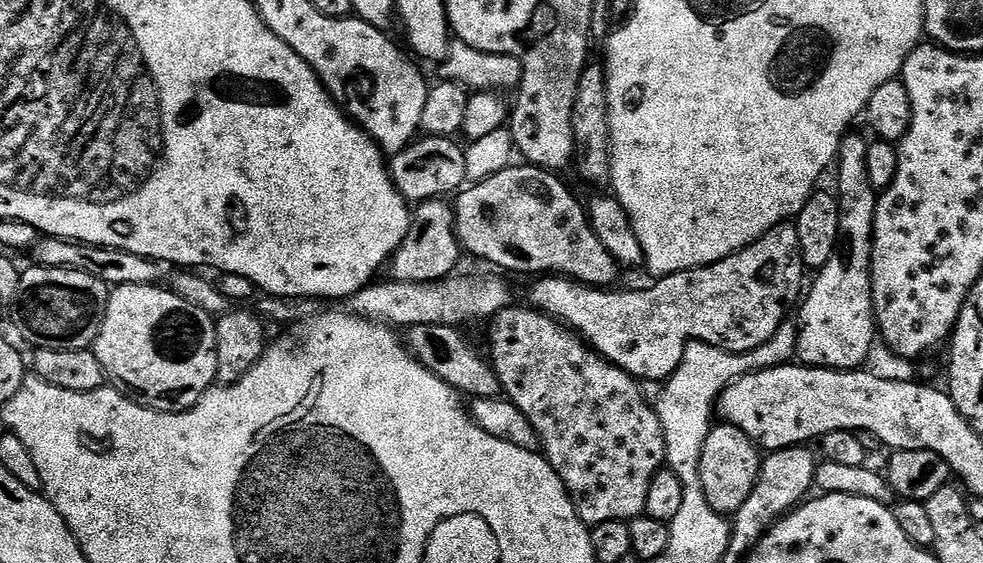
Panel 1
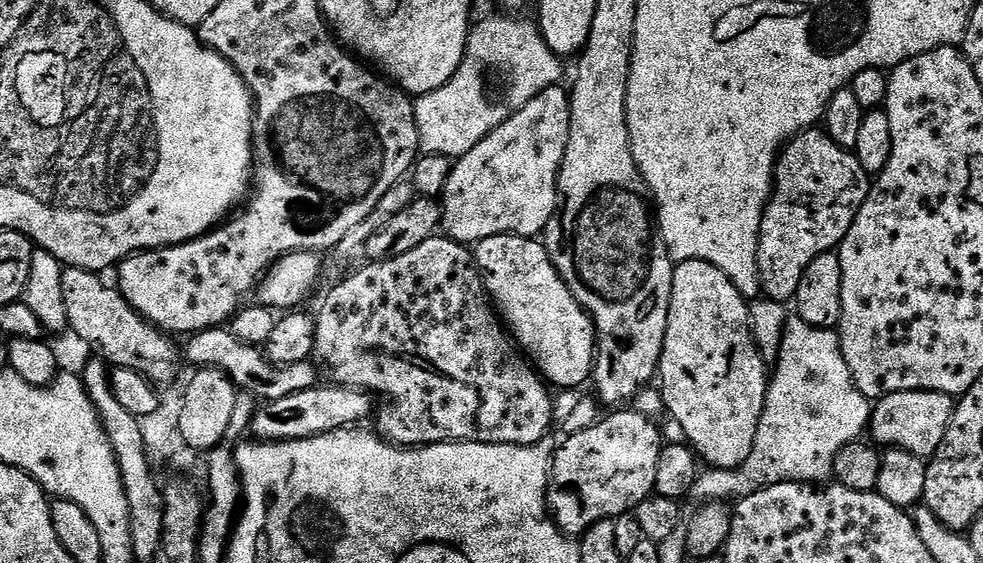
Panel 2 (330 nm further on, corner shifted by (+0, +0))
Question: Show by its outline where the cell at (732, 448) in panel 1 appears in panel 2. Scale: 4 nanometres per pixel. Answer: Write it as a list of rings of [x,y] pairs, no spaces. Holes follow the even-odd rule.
[[[679,261],[672,270],[672,297],[664,349],[660,355],[658,388],[663,395],[667,415],[672,415],[680,423],[685,436],[683,439],[705,465],[741,468],[746,458],[750,458],[769,383],[770,368],[753,336],[745,293],[740,292],[734,282],[730,282],[730,278],[710,262]]]

